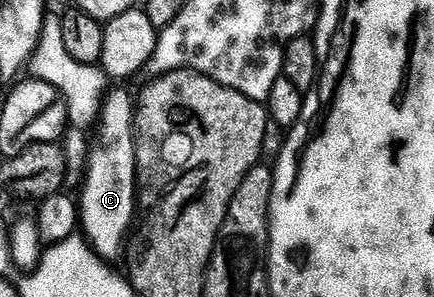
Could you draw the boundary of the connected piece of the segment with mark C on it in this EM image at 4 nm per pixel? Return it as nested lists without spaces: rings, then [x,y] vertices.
[[[108,97],[105,108],[115,114],[100,123],[99,143],[91,150],[87,184],[83,188],[83,200],[81,198],[81,230],[92,249],[101,258],[111,260],[118,250],[120,253],[124,249],[125,237],[137,212],[137,179],[132,103]]]

